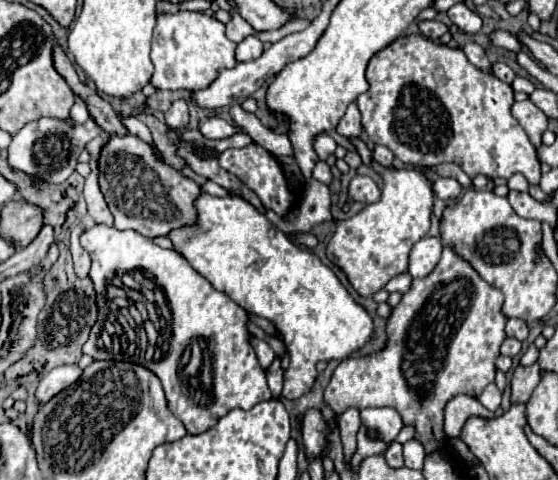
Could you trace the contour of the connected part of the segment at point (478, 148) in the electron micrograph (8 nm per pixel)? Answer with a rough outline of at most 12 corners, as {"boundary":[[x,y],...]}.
{"boundary":[[402,36],[362,128],[404,164],[538,184],[512,86]]}

